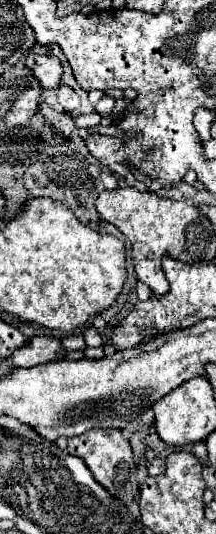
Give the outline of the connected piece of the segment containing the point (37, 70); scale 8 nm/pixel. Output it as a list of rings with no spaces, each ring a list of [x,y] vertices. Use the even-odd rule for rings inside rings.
[[[37,56],[33,74],[43,88],[57,88],[61,84],[63,66],[55,56]]]

